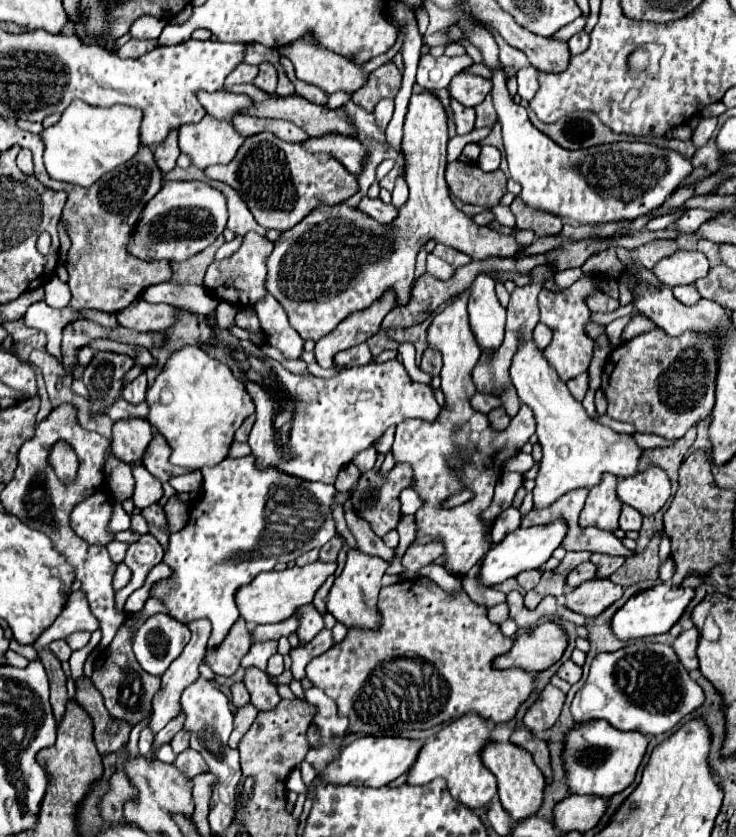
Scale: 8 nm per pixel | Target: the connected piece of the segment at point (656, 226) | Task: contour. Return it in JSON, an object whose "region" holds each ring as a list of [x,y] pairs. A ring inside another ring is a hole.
{"region":[[[678,209],[675,213],[666,214],[664,216],[652,219],[646,225],[646,228],[650,231],[657,231],[666,228],[670,223],[675,222],[683,214],[686,213],[686,209]]]}

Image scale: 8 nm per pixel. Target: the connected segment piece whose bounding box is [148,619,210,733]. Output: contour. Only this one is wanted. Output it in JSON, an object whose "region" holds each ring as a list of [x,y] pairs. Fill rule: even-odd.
{"region":[[[196,619],[196,621],[190,621],[188,623],[190,627],[190,633],[192,633],[192,639],[190,643],[184,647],[182,655],[174,661],[174,665],[170,665],[170,669],[164,673],[162,677],[162,687],[160,691],[154,695],[152,699],[152,707],[154,707],[154,713],[152,713],[152,719],[150,719],[150,729],[152,733],[158,733],[168,721],[172,721],[174,717],[178,717],[180,713],[180,695],[182,695],[182,689],[186,685],[190,685],[192,681],[196,681],[196,677],[200,675],[198,673],[198,665],[204,661],[204,655],[206,655],[206,641],[210,637],[210,621],[208,619]]]}

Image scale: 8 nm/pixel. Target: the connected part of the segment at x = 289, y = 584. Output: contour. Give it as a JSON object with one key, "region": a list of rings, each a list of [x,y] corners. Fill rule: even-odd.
{"region":[[[316,561],[316,563],[310,563],[306,567],[294,565],[294,567],[286,567],[284,571],[260,573],[260,575],[254,577],[254,581],[244,585],[236,593],[236,603],[238,603],[240,615],[246,619],[246,623],[250,627],[252,625],[260,625],[260,623],[280,623],[284,619],[292,617],[298,607],[312,603],[316,591],[322,587],[322,583],[334,571],[336,571],[336,563]]]}

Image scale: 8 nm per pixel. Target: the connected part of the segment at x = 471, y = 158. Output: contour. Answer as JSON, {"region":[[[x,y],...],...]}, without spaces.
{"region":[[[476,143],[466,145],[464,151],[462,151],[462,155],[458,157],[458,161],[462,161],[462,163],[474,163],[478,159],[478,153],[480,153],[480,147]]]}

